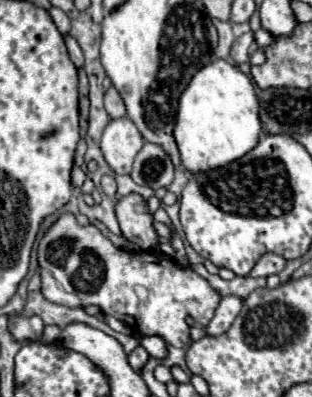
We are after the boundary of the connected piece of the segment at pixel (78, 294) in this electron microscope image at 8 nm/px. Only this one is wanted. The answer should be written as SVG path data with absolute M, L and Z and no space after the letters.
M70 212L62 214L44 232L38 244L38 264L42 296L46 300L68 308L96 304L104 314L118 318L128 328L144 336L160 336L166 344L176 348L190 346L192 342L186 316L202 318L202 326L206 326L222 300L220 292L190 268L180 268L156 252L128 252L116 248L94 224L80 226Z

